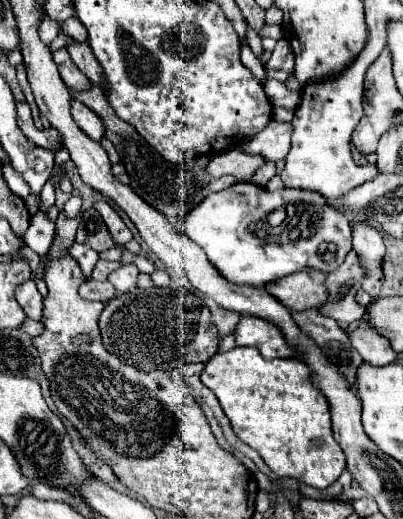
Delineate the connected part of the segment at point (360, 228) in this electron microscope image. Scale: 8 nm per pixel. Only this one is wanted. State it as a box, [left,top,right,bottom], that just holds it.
[351,221,385,297]

